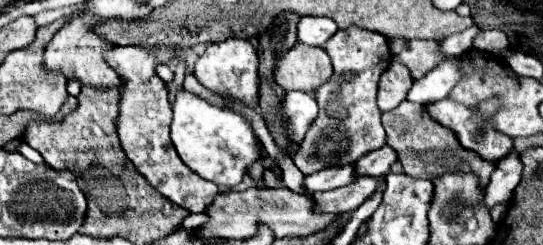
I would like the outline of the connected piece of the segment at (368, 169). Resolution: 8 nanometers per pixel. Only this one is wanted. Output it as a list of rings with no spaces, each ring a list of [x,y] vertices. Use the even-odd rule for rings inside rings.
[[[384,145],[382,149],[370,151],[362,159],[358,159],[356,161],[356,173],[358,175],[372,175],[372,177],[386,175],[396,161],[398,161],[396,151],[392,151],[392,147],[388,147],[388,145]]]

